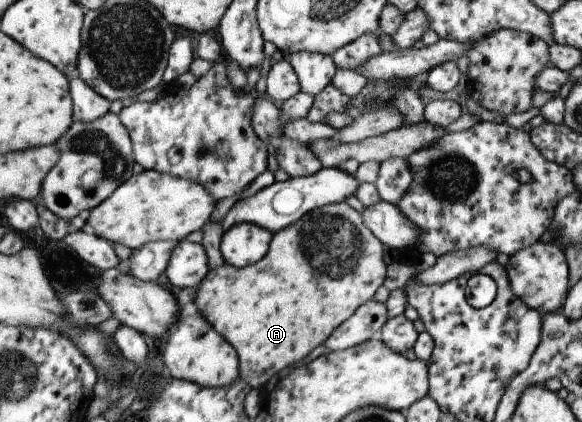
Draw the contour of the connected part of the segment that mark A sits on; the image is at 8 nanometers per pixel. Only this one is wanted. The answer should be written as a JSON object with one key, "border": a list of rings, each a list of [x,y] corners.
{"border":[[[345,201],[323,205],[306,212],[299,220],[273,233],[268,244],[268,251],[255,264],[235,268],[223,263],[221,266],[209,269],[195,288],[193,302],[196,310],[205,319],[205,322],[208,322],[213,327],[213,330],[235,349],[239,363],[238,378],[243,379],[243,382],[246,382],[251,389],[259,390],[279,371],[295,364],[295,362],[299,362],[299,360],[303,360],[315,346],[324,344],[337,326],[346,318],[349,318],[359,305],[372,298],[373,293],[382,284],[386,275],[387,267],[383,263],[384,248],[385,246],[382,242],[379,242],[379,239],[375,238],[375,235],[363,224],[361,215],[349,207]]]}

